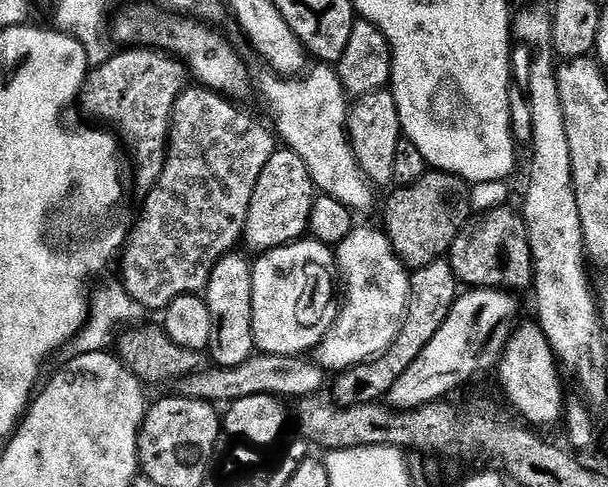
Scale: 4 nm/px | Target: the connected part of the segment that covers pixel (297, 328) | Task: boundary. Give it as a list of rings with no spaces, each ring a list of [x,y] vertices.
[[[313,239],[293,241],[290,245],[285,245],[279,249],[273,249],[272,251],[261,254],[261,256],[253,262],[252,268],[254,270],[254,274],[252,275],[252,327],[254,328],[254,344],[257,352],[271,353],[272,355],[280,355],[281,357],[296,357],[299,355],[309,354],[311,350],[313,350],[322,341],[324,336],[323,330],[321,328],[318,330],[314,325],[322,324],[322,327],[326,327],[329,326],[332,321],[331,313],[336,305],[336,297],[334,301],[334,285],[336,289],[335,250],[331,248],[331,246],[325,245],[323,241],[316,241]]]

